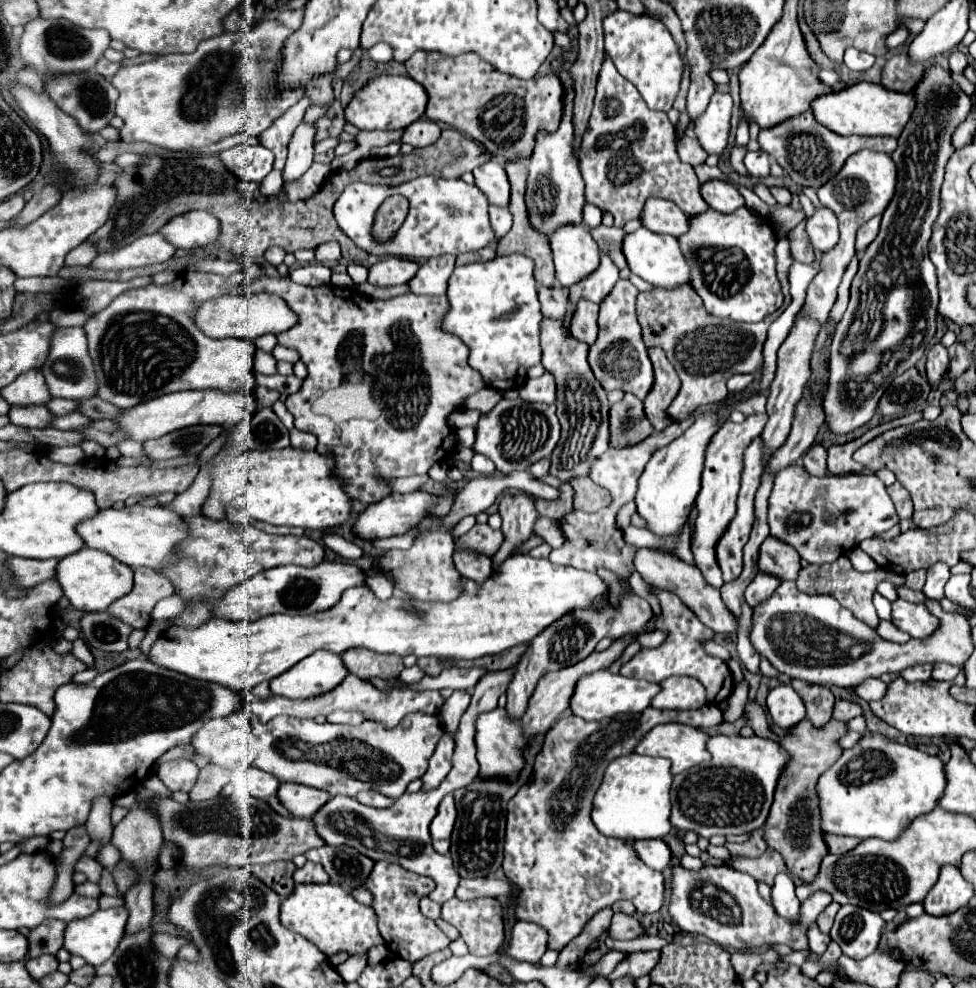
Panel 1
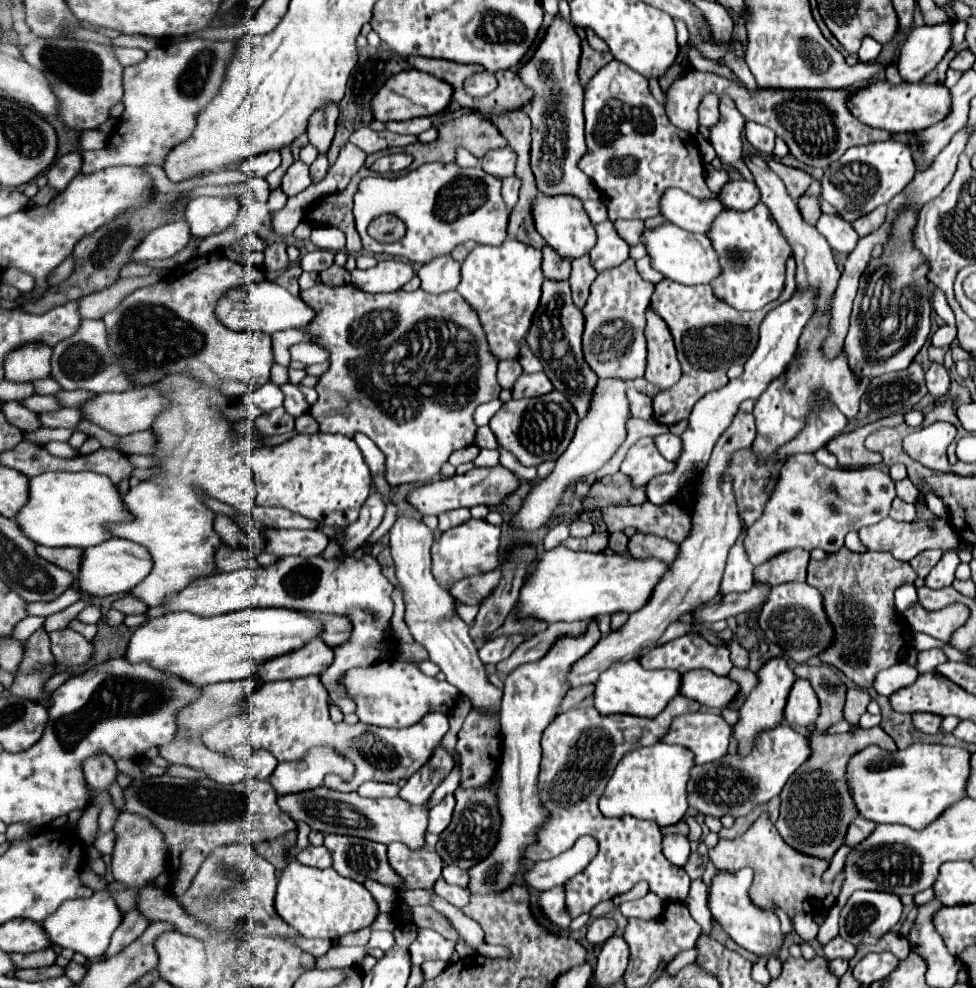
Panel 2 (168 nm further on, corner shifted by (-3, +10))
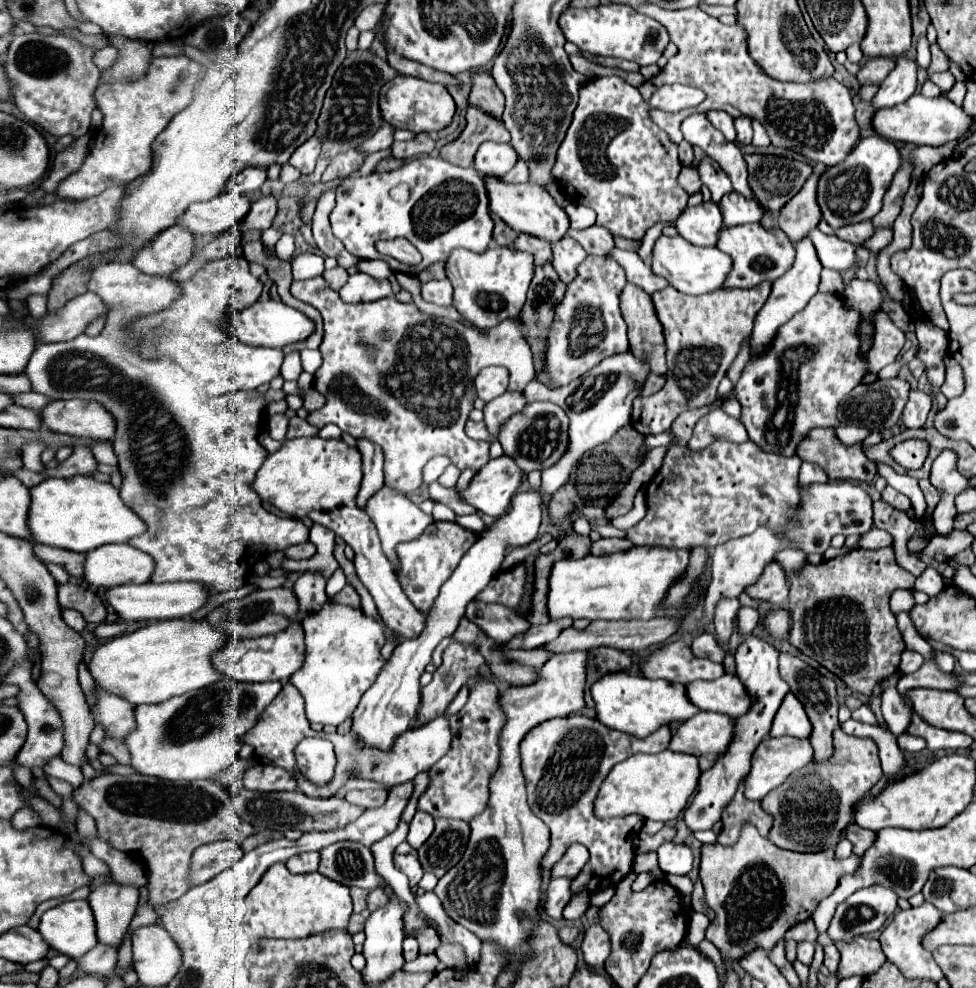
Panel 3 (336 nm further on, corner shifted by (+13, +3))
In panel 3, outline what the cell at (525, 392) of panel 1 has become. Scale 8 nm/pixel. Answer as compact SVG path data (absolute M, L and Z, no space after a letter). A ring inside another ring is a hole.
M506 392L506 394L498 396L496 400L490 400L484 406L484 422L486 422L490 436L496 438L500 424L504 424L504 420L508 420L508 416L514 416L516 412L520 412L524 408L524 404L526 404L526 398L520 392Z

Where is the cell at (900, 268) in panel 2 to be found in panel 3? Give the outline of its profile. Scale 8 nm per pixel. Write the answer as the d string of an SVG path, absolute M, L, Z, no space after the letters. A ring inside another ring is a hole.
M852 280L844 290L844 304L862 314L860 338L864 342L862 344L864 350L868 350L870 342L872 342L872 332L874 332L872 318L874 318L874 312L880 310L880 306L882 306L882 288L878 284L874 284L872 280L868 280L868 282Z

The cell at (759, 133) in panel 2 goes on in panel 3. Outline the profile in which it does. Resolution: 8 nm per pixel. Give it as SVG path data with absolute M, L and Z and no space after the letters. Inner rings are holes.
M738 116L734 118L734 126L738 132L738 142L740 144L750 144L752 142L752 126L750 126L750 118L748 116Z

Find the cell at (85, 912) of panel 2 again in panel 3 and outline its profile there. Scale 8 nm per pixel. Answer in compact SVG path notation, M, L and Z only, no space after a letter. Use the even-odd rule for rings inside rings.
M64 900L42 914L38 932L50 948L78 960L92 950L96 940L96 924L88 900Z

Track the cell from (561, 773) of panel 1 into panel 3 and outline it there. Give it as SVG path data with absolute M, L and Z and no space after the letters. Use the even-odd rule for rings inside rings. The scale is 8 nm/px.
M572 714L538 724L520 742L528 806L552 832L552 844L542 860L542 866L550 868L552 864L556 864L574 842L580 842L590 850L590 860L571 882L572 895L582 890L598 892L612 888L632 870L632 840L636 836L636 830L642 830L644 818L624 816L618 820L598 820L598 816L594 816L594 800L600 784L618 762L624 762L626 758L640 752L658 754L668 748L670 738L672 736L668 726L662 726L648 738L634 738L600 724L596 718Z

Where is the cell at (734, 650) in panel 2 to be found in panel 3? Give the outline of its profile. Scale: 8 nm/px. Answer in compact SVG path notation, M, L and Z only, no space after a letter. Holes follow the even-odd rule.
M708 632L696 636L690 648L694 650L696 658L706 658L706 660L712 660L712 662L722 662L722 658L724 658L722 648L716 644L714 636L708 634Z

